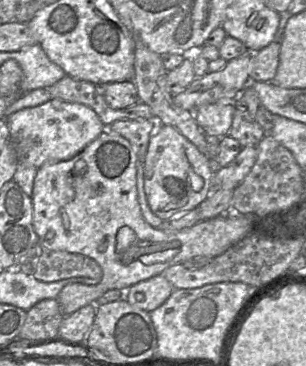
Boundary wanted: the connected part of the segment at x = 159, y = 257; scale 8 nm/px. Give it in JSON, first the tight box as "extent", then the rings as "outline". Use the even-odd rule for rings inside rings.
{"extent":[32,128,263,316],"outline":[[[108,128],[89,143],[75,157],[64,161],[47,161],[37,169],[32,190],[32,224],[38,241],[46,248],[82,254],[95,260],[102,268],[98,284],[72,283],[62,288],[57,301],[64,316],[96,300],[112,289],[127,290],[132,285],[161,274],[168,267],[193,257],[216,257],[263,225],[263,218],[245,216],[236,212],[220,214],[201,220],[192,227],[179,231],[153,228],[142,216],[138,202],[137,155],[131,143]]]}

